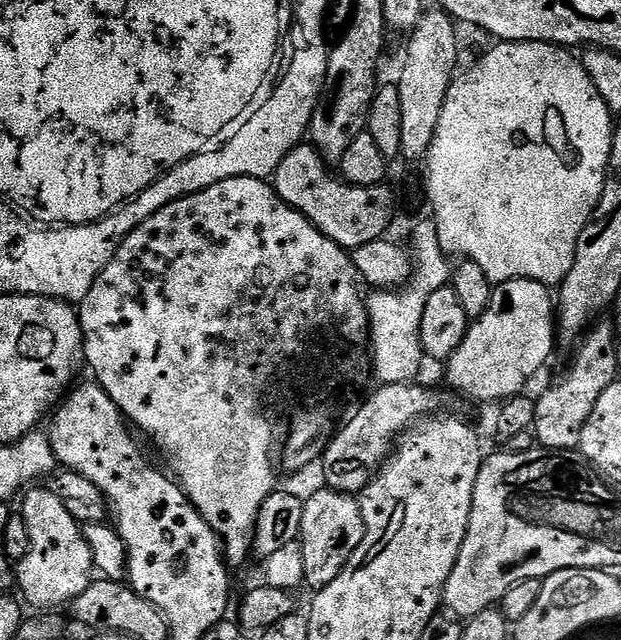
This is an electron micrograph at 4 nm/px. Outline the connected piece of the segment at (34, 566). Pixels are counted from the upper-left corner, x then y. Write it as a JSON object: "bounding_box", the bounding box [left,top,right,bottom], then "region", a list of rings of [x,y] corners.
{"bounding_box":[16,488,95,608],"region":[[[30,488],[25,491],[26,499],[22,502],[20,513],[24,524],[28,524],[28,536],[30,537],[30,551],[28,556],[24,556],[22,562],[16,566],[16,586],[20,591],[21,597],[27,603],[31,602],[34,606],[46,606],[42,608],[58,608],[63,604],[68,604],[73,599],[84,592],[84,588],[88,588],[92,579],[95,577],[94,561],[92,560],[92,552],[86,543],[86,535],[83,527],[72,516],[72,512],[68,512],[68,508],[64,508],[64,504],[59,498],[51,492],[49,488],[42,490],[34,490]]]}

